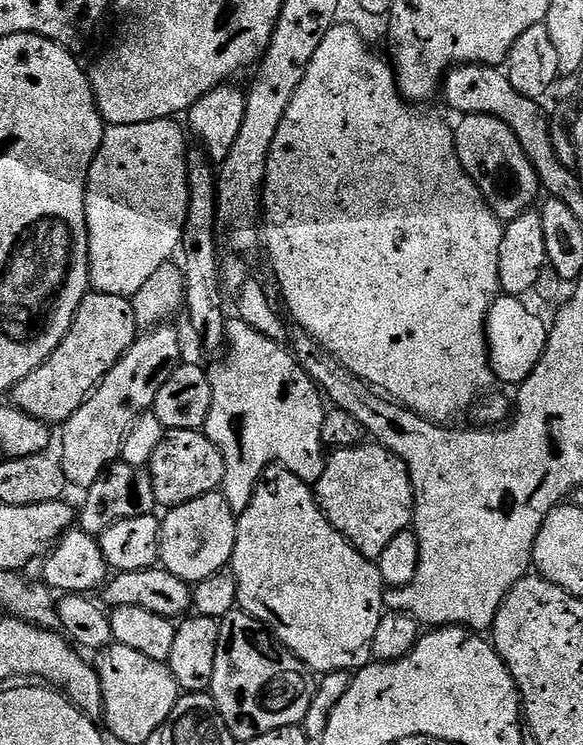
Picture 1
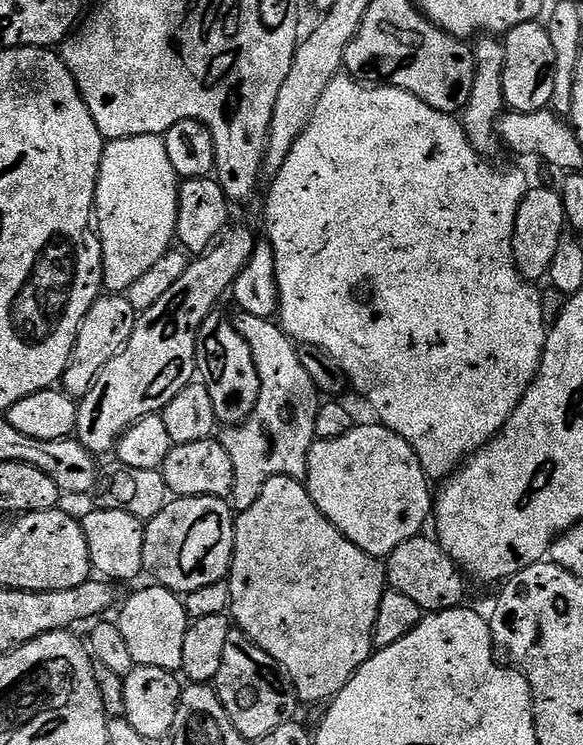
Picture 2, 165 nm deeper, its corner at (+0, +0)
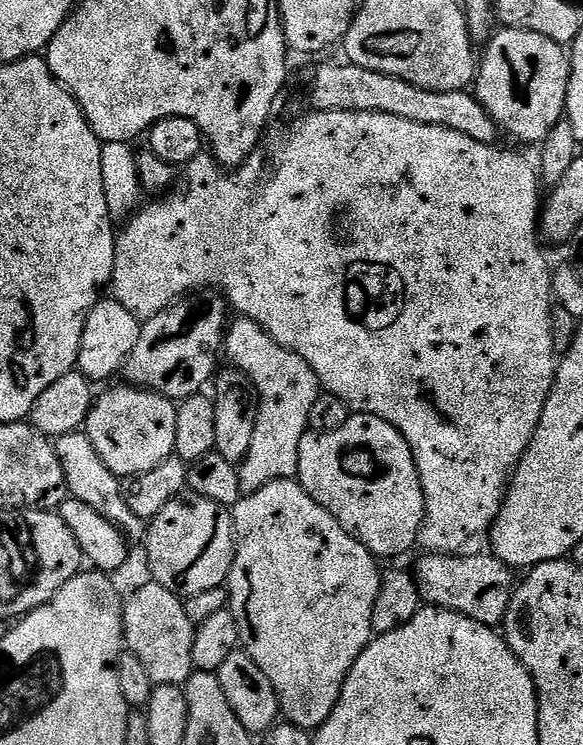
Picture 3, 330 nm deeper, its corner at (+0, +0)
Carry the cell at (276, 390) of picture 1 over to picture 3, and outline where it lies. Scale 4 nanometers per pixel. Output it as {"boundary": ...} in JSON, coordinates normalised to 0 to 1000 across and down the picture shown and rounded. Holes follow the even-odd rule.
{"boundary":[[[424,427],[396,431],[381,467],[429,509],[444,544],[434,592],[408,628],[413,662],[439,660],[472,644],[503,643],[511,635],[515,595],[530,579],[533,546],[552,530],[549,510],[509,472],[485,467],[451,438]]]}

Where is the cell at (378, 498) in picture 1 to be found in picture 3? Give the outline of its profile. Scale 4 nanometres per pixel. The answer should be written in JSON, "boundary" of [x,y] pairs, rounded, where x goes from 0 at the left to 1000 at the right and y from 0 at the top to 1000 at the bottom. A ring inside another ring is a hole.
{"boundary":[[[623,556],[599,557],[597,565],[571,580],[545,581],[530,579],[518,588],[515,603],[511,604],[511,647],[532,663],[532,668],[539,668],[539,674],[545,674],[569,694],[576,697],[587,706],[587,711],[593,711],[614,728],[621,728],[621,733],[628,733],[633,741],[647,749],[657,746],[686,746],[691,741],[700,741],[708,734],[715,734],[720,723],[720,707],[727,699],[727,659],[720,651],[720,638],[714,630],[714,621],[707,613],[707,601],[696,593],[696,588],[690,588],[690,583],[676,572],[669,572],[669,566],[662,566],[647,558],[628,558]]]}

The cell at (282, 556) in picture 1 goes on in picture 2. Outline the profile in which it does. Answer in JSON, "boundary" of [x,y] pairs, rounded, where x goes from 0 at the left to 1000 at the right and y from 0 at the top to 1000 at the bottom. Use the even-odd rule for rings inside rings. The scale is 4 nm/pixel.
{"boundary":[[[472,639],[463,642],[449,652],[436,679],[429,679],[419,687],[410,689],[401,698],[405,715],[401,717],[401,733],[398,734],[398,761],[395,772],[389,774],[398,799],[395,812],[395,827],[401,834],[403,842],[410,847],[422,850],[439,866],[470,889],[480,891],[480,901],[487,903],[496,918],[501,919],[501,928],[508,930],[509,941],[521,945],[549,945],[568,941],[571,934],[583,930],[600,915],[600,910],[612,899],[631,887],[642,871],[638,867],[638,847],[642,846],[642,830],[648,824],[648,813],[655,808],[662,793],[662,768],[655,761],[654,753],[643,746],[631,746],[607,728],[600,728],[583,715],[564,698],[551,690],[545,679],[532,668],[527,654],[516,646],[506,644],[501,639]]]}

